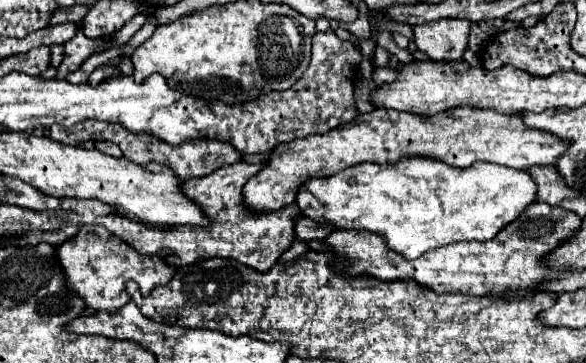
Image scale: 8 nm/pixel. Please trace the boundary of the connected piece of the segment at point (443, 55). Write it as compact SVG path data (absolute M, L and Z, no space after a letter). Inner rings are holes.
M443 18L413 28L415 44L431 60L461 60L469 44L471 22L463 18Z

